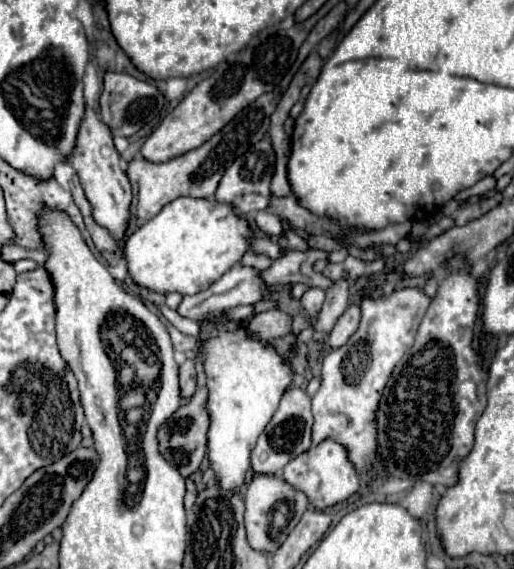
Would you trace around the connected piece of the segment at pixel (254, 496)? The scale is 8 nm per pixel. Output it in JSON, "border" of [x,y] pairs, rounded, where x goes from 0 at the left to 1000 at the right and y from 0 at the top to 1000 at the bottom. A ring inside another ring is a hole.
{"border":[[[494,835],[475,870],[479,870],[475,919],[479,919],[486,958],[494,965],[506,965],[506,968],[514,965],[521,972],[533,972],[545,961],[545,954],[560,944],[560,937],[588,912],[591,898],[603,888],[599,873],[588,863],[572,859],[545,835]]]}

